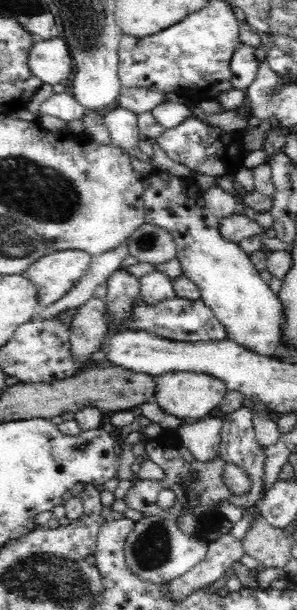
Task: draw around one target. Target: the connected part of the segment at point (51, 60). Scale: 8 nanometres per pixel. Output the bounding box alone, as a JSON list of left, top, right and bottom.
[28,36,73,84]

